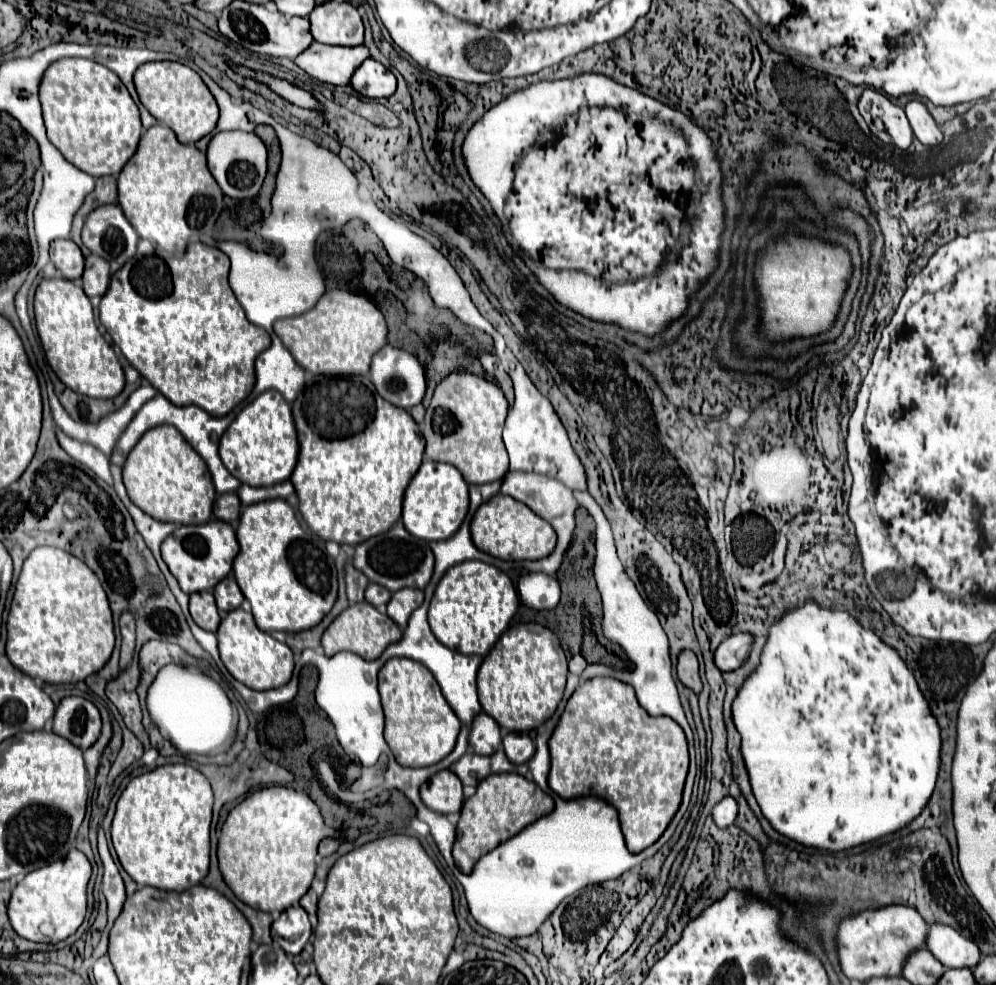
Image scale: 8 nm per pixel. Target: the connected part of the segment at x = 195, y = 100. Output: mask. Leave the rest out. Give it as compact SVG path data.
M148 62L134 76L140 102L164 126L172 128L182 144L194 144L216 128L218 106L202 78L188 66L178 62Z

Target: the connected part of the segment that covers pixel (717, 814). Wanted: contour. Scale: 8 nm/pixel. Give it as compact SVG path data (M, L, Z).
M728 796L722 798L712 810L712 818L720 828L732 826L736 820L736 814L738 814L738 804L734 798L728 798Z

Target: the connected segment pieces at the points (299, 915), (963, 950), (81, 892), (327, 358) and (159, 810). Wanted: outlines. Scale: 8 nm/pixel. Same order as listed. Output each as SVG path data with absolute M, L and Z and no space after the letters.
M300 904L290 906L272 924L272 940L284 948L286 954L296 956L312 934L312 926L306 910Z
M944 924L930 926L928 948L946 968L974 968L980 962L978 946Z
M70 850L64 860L30 872L14 890L8 916L16 934L32 942L56 944L72 936L86 916L86 886L92 874L88 858L80 850Z
M332 290L326 292L310 312L278 320L274 332L306 372L334 376L368 374L372 356L386 344L388 326L382 312L366 296L348 290Z
M166 764L152 772L134 778L122 792L116 804L112 822L112 842L122 868L140 886L154 886L158 890L190 890L200 884L210 868L210 824L212 824L212 788L204 774L188 764Z

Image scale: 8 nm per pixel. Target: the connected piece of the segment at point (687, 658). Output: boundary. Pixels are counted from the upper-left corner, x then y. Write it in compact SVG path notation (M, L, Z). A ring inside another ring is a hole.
M686 650L684 654L678 656L678 678L694 694L700 694L702 678L700 678L700 672L698 672L698 658L692 650Z

